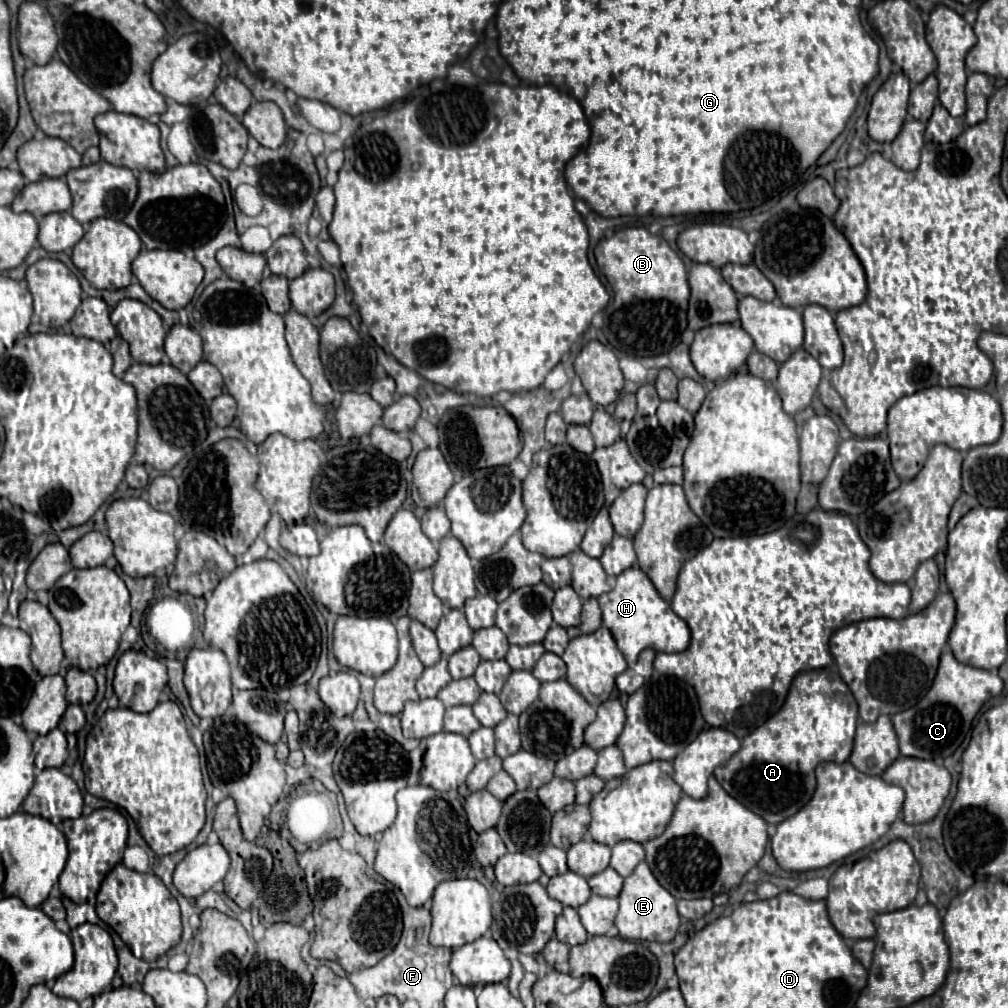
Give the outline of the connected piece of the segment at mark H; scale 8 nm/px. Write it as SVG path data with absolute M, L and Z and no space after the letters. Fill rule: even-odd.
M632 566L616 576L612 590L602 594L598 602L602 610L602 624L610 630L628 666L636 664L636 658L644 648L652 648L656 652L682 652L690 644L688 624L674 614L670 604L656 592L650 578L638 566Z

